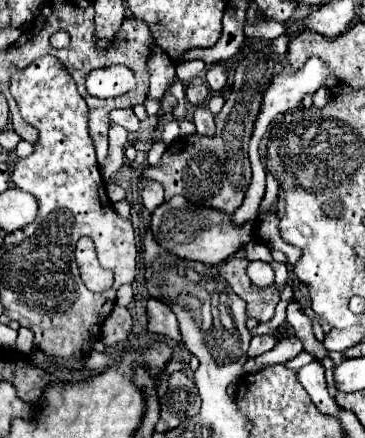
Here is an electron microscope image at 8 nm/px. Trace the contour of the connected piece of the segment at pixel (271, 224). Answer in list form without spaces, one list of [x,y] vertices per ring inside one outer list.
[[[262,212],[258,214],[256,218],[256,224],[254,224],[254,236],[266,244],[270,250],[280,250],[286,254],[288,258],[288,264],[294,266],[300,258],[300,248],[294,248],[290,244],[286,244],[282,238],[280,238],[280,232],[278,232],[278,216],[274,212]]]

